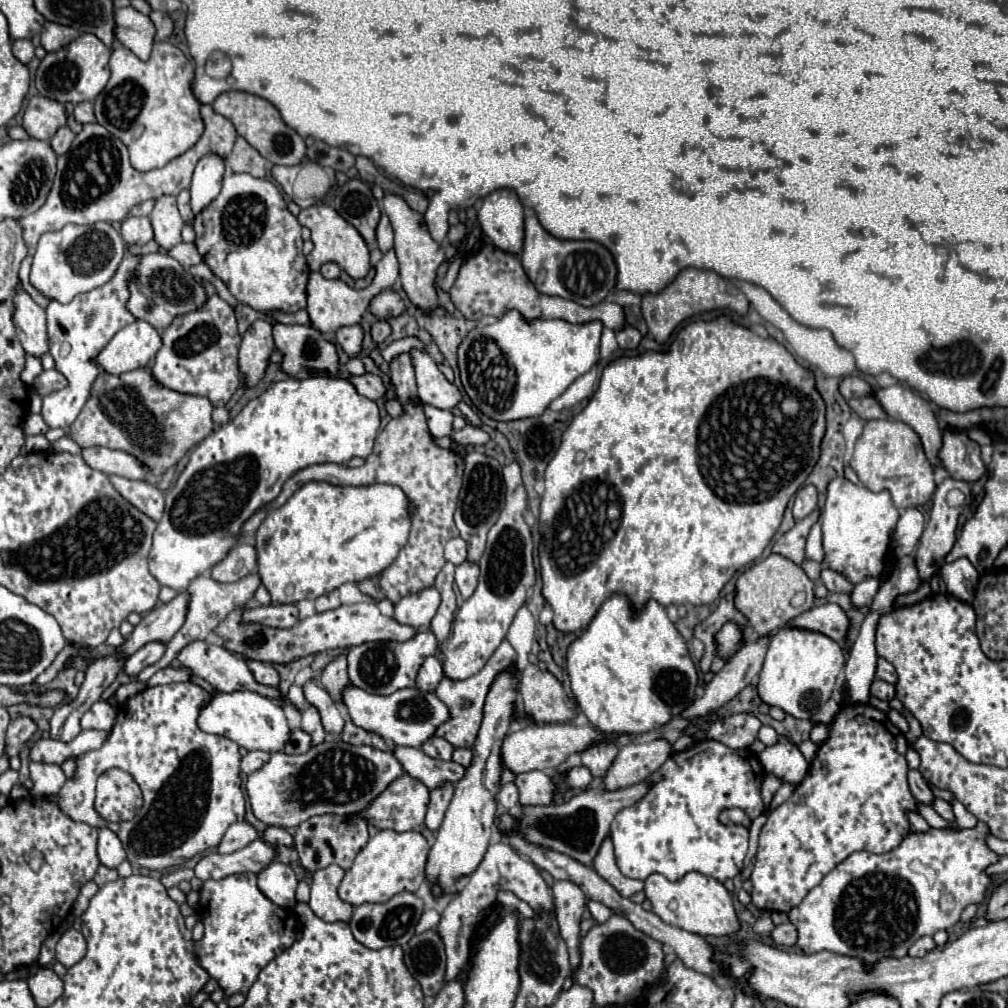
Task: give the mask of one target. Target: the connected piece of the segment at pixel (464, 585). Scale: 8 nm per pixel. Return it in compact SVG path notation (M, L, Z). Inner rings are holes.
M462 562L456 568L456 586L458 586L462 598L468 600L478 586L478 566L470 564L470 562Z

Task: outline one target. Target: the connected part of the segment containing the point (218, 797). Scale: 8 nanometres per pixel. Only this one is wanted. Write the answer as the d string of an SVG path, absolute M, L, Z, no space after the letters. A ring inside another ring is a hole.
M194 682L146 688L138 692L134 698L126 700L122 706L118 706L120 714L116 716L116 724L104 746L98 750L90 750L90 754L84 754L82 758L76 760L78 766L76 776L72 780L66 780L66 784L58 792L60 810L76 822L86 822L94 828L114 830L124 844L128 860L148 870L166 870L172 866L180 866L204 850L210 848L216 850L228 826L244 820L246 800L242 792L242 778L240 778L242 756L238 744L222 736L206 734L196 724L200 710L210 700L212 700L210 692ZM110 768L120 768L132 774L144 794L144 806L132 820L108 822L94 808L96 780L102 772Z

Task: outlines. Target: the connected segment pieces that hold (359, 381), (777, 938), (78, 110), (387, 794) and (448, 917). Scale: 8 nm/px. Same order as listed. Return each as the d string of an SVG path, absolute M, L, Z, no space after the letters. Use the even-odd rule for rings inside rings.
M362 374L362 376L352 376L350 382L356 386L356 390L370 398L370 400L378 400L378 398L384 398L386 396L386 386L382 382L380 376L374 376L374 374Z
M784 922L784 924L776 926L774 932L772 932L772 940L778 946L794 946L796 940L798 940L798 934L796 934L794 924L792 922Z
M80 102L74 106L74 118L80 124L88 124L94 122L94 110L92 110L92 102Z
M408 774L394 780L360 816L380 830L414 830L424 824L428 788Z
M506 842L490 844L484 854L484 860L478 864L478 868L456 883L456 891L451 894L453 898L449 902L448 908L442 912L442 920L438 924L438 934L442 934L442 940L446 944L446 956L448 956L446 982L454 980L460 974L460 970L464 968L464 964L468 962L468 958L470 958L468 954L472 948L470 942L472 942L474 926L478 922L478 914L496 902L498 890L512 890L518 898L528 902L534 910L538 910L538 906L546 906L546 910L554 910L550 888L542 880L538 868L530 860L520 858L520 854L514 848L510 848Z

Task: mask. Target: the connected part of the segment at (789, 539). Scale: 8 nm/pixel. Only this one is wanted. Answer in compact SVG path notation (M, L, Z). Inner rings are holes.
M814 510L810 516L806 516L804 520L796 522L796 526L792 530L788 530L784 536L780 536L774 546L772 546L772 552L774 554L780 554L788 560L792 560L794 564L802 564L802 560L806 558L804 556L804 544L806 544L806 534L810 532L810 526L818 520L820 516L820 510Z

